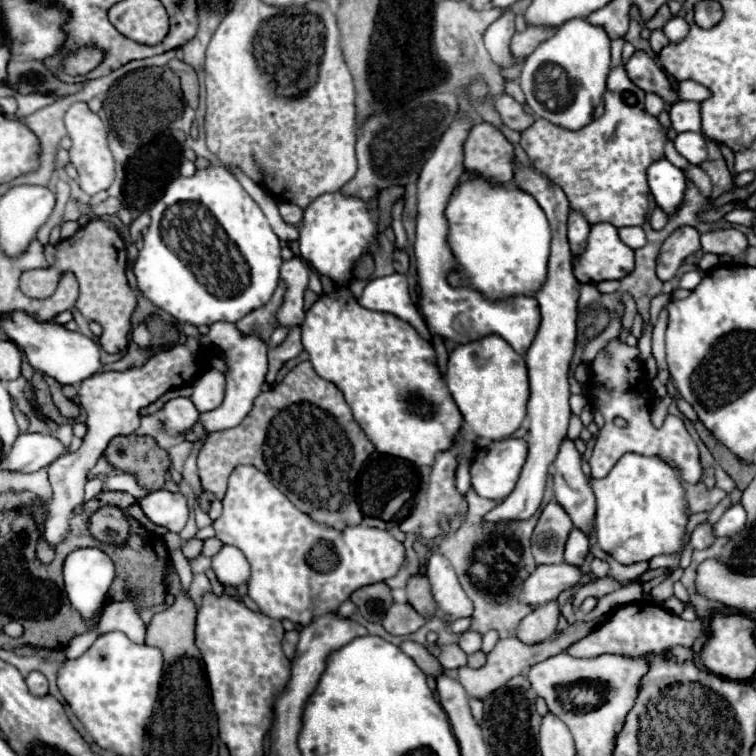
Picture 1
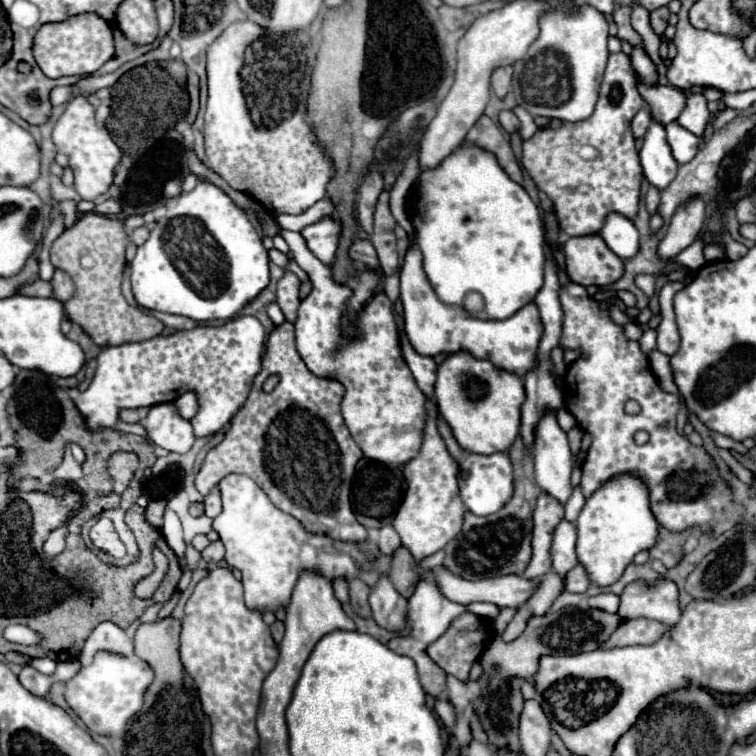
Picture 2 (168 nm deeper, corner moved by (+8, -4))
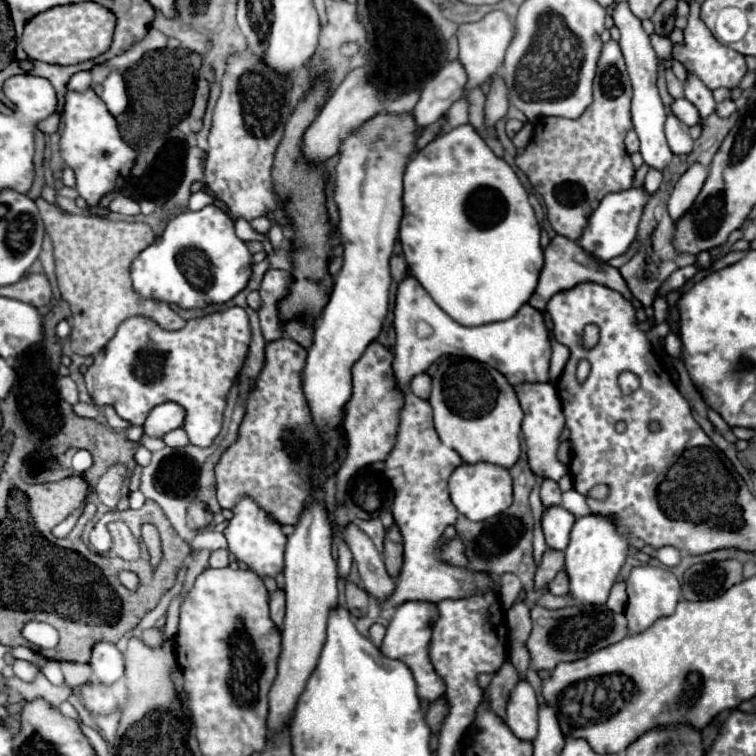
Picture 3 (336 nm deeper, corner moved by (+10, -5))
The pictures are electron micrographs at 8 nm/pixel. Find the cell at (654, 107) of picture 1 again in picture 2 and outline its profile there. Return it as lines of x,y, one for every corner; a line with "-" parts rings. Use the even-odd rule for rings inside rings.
641,108
641,110
635,114
633,122
631,122
633,136
635,136
635,138
641,138
641,136
647,132
647,128
649,128
651,120
653,120
653,118
651,118
651,112
649,112
647,108

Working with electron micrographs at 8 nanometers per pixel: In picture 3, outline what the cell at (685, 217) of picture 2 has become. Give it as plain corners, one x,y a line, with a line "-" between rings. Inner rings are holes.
691,165
673,187
671,199
669,199
669,215
673,221
677,221
697,199
703,183
707,179
707,167
705,165

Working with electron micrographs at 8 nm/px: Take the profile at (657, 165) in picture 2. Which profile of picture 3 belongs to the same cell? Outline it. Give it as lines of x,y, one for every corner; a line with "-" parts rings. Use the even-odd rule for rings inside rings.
623,1
617,3
613,7
611,17
613,17
615,27
621,33
619,47
623,51
627,71
629,71
629,77
631,77
631,83
633,83
631,115
633,115
633,127
635,127
635,131
639,135
639,141
641,141
641,155
643,155
643,159
649,167
665,169
665,165
671,161
673,153
669,149
665,133
663,133
663,123
665,123
667,111
665,111
665,107
661,103
661,97
659,97
659,91
657,91
657,55
655,55
655,51
649,43
649,35
641,27
641,21
631,13
627,3
623,3

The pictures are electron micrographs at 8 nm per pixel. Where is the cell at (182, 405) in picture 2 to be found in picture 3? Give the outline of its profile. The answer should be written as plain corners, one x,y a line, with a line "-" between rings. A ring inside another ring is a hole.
161,403
155,409
151,409
149,417
143,423
143,431
153,439
161,439
167,431
181,427
183,421
185,421
185,409
181,405

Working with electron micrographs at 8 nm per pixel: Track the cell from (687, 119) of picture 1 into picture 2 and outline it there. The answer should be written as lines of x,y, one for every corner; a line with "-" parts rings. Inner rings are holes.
691,94
687,98
687,104
685,104
683,112
679,114
677,122
679,122
679,126
687,128
695,136
703,136
703,130
707,126
709,114
711,112
707,110
707,98
703,94

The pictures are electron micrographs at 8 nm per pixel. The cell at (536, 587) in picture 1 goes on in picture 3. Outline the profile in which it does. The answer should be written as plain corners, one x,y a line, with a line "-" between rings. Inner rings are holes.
409,389
405,391
405,403
399,413
399,429
397,443
385,459
385,477
391,481
395,491
392,504
392,515
401,529
405,551
403,551
403,567
399,577
395,577
395,591
381,603
383,609
399,607
407,601
429,601
437,603
443,599
459,599
467,597
475,591
495,589
501,585
487,575
469,573
459,567
451,567
435,557
437,541
441,539
445,527
457,521
457,507
449,499
447,481
451,473
461,465
461,457
447,445
441,443
435,427
433,427
433,409
425,399
419,399

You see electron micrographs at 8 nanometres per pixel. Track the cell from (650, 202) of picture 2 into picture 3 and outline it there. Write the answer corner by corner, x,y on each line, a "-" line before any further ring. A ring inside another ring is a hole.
649,169
647,177
645,177
645,189
649,193
655,193
659,189
659,185
661,185
661,177
663,177
663,173
659,169

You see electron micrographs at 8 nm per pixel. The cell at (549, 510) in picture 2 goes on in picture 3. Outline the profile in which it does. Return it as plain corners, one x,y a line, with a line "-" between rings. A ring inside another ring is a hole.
543,479
541,483
541,501
543,501
543,507
553,507
553,505
561,505
561,489
555,481
549,481
549,479

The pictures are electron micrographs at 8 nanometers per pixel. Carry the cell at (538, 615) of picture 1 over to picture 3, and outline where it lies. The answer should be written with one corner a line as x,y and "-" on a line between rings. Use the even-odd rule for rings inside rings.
547,549
535,573
535,585
539,589
547,589
547,583
563,569
563,553
557,549

